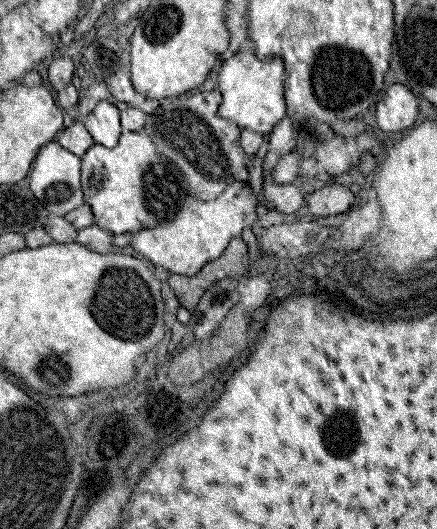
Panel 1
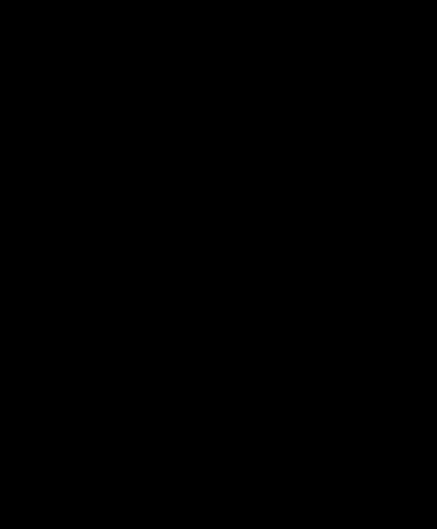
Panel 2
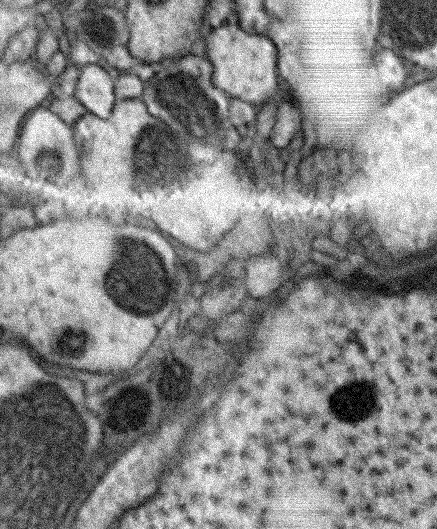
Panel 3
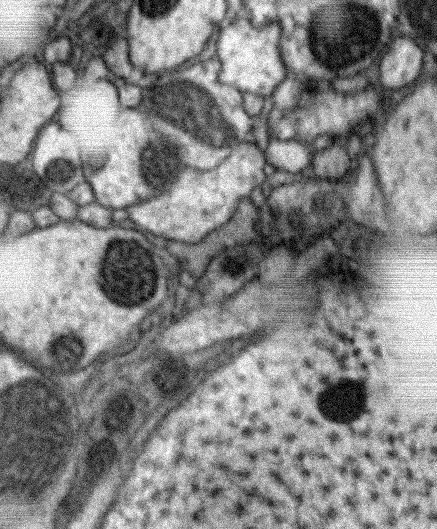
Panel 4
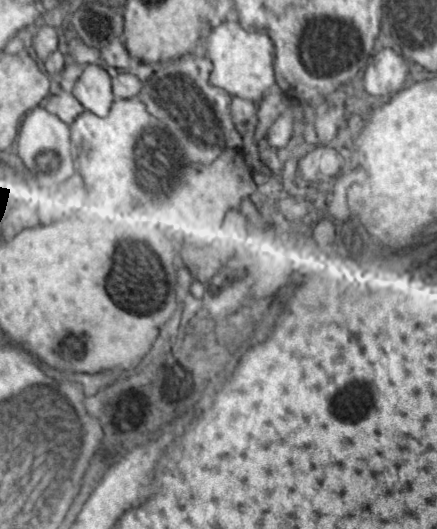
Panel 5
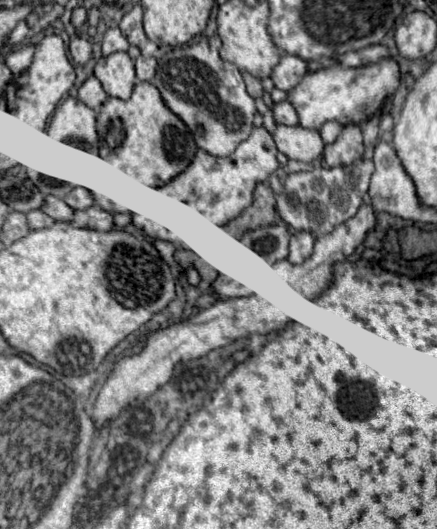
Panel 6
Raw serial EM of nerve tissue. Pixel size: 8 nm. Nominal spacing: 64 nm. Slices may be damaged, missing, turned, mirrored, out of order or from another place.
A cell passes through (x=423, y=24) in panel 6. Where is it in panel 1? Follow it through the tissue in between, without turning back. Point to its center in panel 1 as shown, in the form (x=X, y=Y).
(x=398, y=110)

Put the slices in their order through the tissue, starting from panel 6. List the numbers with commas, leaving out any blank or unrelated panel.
6, 4, 1, 5, 3

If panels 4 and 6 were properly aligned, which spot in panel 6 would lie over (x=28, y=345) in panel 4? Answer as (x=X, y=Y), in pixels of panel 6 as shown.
(x=37, y=345)

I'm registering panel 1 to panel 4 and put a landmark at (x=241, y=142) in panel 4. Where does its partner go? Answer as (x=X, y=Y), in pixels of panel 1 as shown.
(x=237, y=180)

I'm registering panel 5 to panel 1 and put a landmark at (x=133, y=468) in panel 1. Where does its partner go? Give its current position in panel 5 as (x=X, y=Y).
(x=151, y=445)

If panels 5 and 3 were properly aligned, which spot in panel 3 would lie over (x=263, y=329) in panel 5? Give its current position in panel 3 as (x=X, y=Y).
(x=262, y=328)

